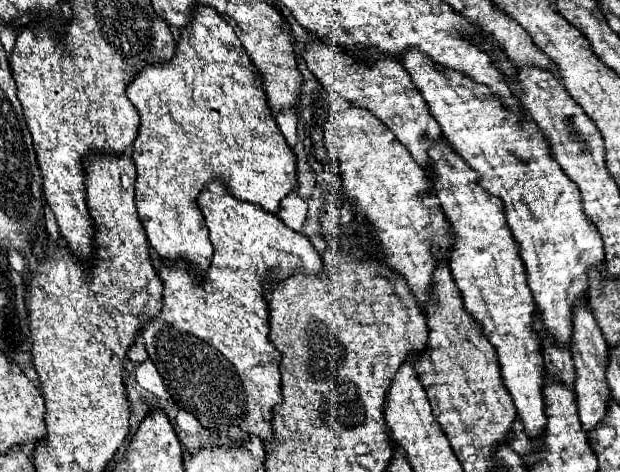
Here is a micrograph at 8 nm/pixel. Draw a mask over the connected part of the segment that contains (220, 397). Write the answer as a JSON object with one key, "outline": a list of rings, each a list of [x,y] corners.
{"outline":[[[218,180],[210,182],[200,192],[198,206],[206,218],[214,244],[212,264],[202,280],[194,280],[186,264],[180,262],[172,266],[158,262],[158,274],[164,282],[164,308],[162,316],[156,316],[144,326],[142,338],[150,360],[158,368],[164,386],[178,408],[194,414],[206,430],[226,436],[236,444],[246,444],[250,436],[256,436],[262,442],[274,442],[272,416],[274,408],[282,404],[278,368],[282,354],[268,338],[270,316],[264,284],[270,282],[270,276],[272,282],[280,282],[296,272],[302,272],[304,276],[322,276],[324,260],[304,234],[290,230],[278,216],[260,206],[232,198]]]}

